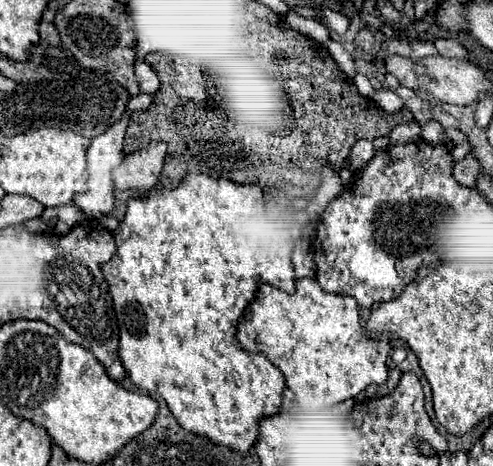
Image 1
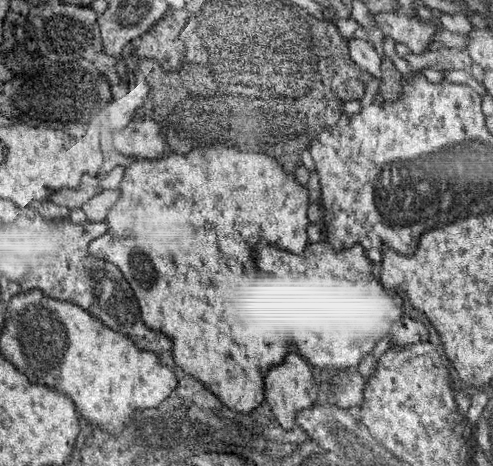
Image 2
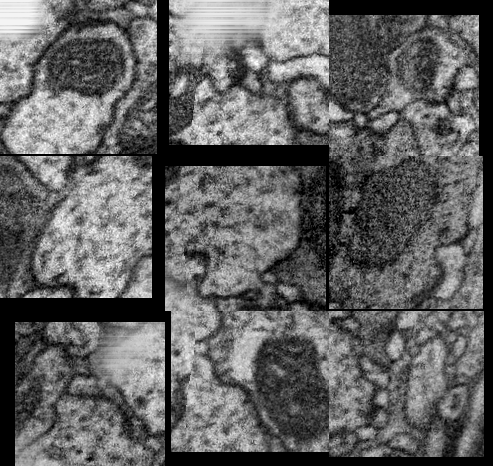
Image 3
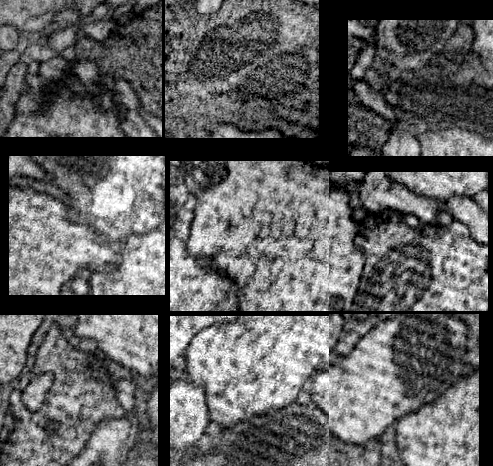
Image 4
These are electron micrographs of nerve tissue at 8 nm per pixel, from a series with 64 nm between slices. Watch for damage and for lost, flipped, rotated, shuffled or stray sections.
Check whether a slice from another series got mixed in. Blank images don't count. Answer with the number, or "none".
none

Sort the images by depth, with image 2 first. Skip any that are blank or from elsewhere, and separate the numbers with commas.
2, 3, 1, 4

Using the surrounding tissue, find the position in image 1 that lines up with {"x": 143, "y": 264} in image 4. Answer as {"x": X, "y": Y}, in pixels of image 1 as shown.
{"x": 340, "y": 326}

